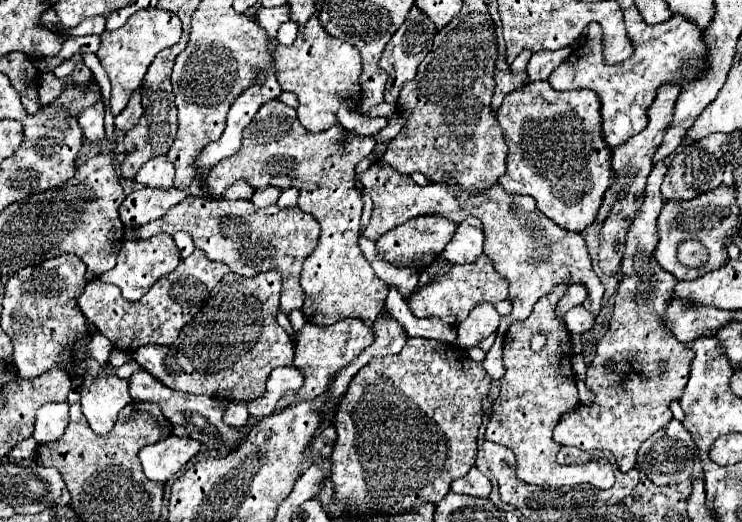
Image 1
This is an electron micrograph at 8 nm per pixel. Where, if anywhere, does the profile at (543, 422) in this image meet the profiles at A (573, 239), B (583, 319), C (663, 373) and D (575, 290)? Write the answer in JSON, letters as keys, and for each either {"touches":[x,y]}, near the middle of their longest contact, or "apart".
{"A":{"touches":[534,305]},"B":{"touches":[565,326]},"C":{"touches":[558,423]},"D":{"touches":[559,300]}}

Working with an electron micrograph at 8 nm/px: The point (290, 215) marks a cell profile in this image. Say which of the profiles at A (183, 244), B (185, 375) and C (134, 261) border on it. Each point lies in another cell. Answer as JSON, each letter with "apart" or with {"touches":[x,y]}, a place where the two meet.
{"A":{"touches":[189,235]},"B":{"touches":[259,274]},"C":{"touches":[153,235]}}

